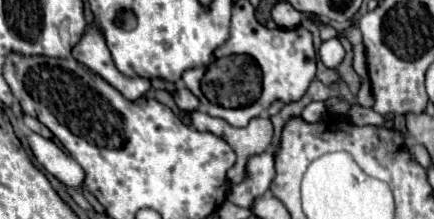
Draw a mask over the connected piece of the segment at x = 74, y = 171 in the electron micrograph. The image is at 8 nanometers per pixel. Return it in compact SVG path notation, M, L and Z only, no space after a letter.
M35 132L27 134L27 142L31 146L33 156L39 160L39 164L51 172L59 182L79 190L83 186L83 170L73 158L69 158L53 140L47 140Z

